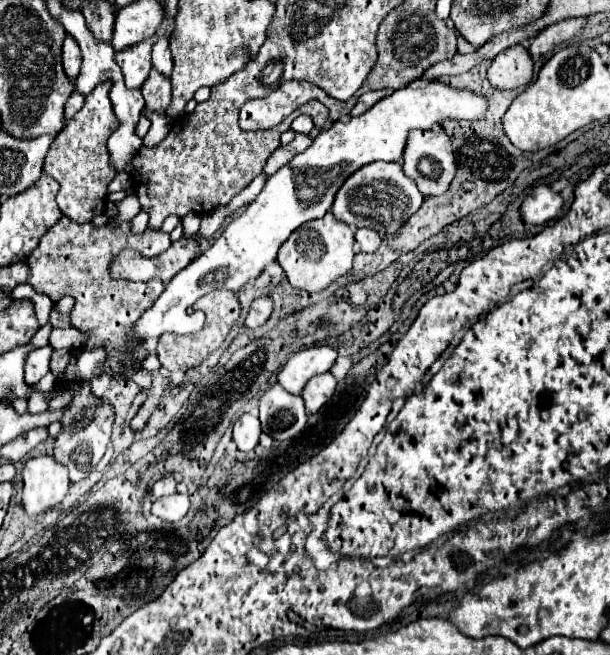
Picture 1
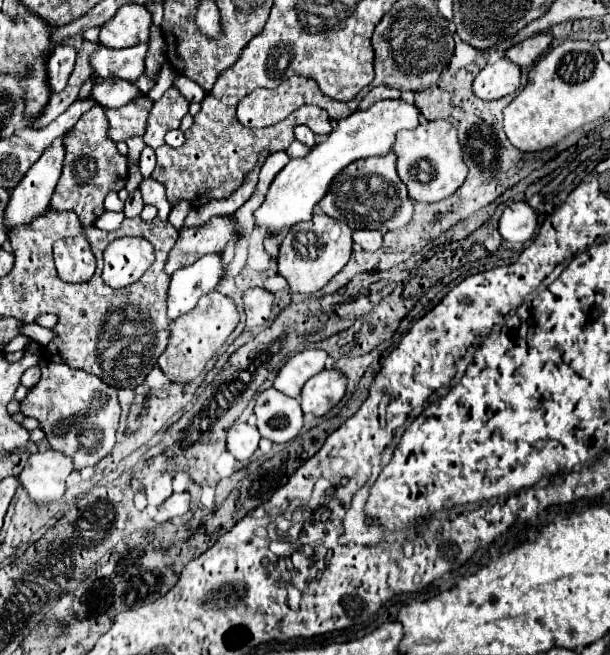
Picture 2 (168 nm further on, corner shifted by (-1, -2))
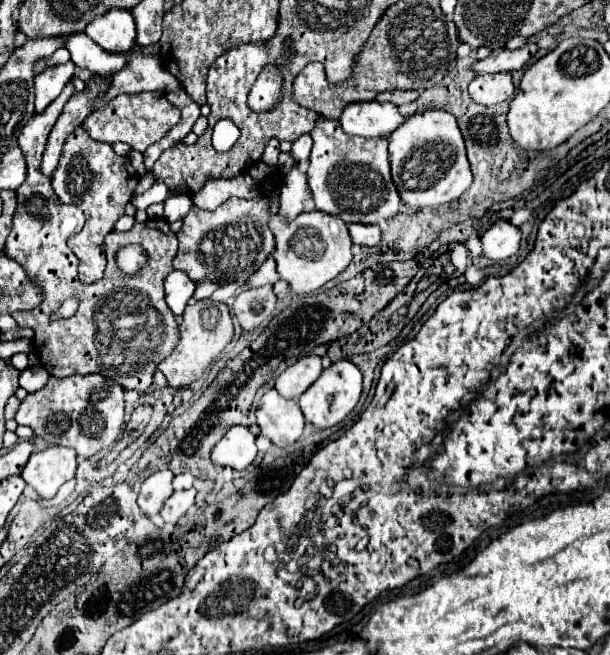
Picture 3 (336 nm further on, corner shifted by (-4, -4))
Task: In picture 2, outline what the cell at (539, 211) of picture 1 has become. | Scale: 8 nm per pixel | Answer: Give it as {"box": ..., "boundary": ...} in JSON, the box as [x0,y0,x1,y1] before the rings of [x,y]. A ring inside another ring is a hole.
{"box":[497,202,537,244],"boundary":[[[513,202],[503,210],[497,228],[505,242],[523,244],[537,228],[537,212],[527,202]]]}

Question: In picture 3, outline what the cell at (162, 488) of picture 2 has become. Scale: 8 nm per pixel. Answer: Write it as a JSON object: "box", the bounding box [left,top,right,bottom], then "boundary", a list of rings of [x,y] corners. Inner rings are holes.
{"box":[138,470,174,516],"boundary":[[[160,470],[144,480],[138,496],[138,506],[144,514],[154,516],[162,510],[164,502],[172,496],[172,478],[174,474],[170,470]]]}

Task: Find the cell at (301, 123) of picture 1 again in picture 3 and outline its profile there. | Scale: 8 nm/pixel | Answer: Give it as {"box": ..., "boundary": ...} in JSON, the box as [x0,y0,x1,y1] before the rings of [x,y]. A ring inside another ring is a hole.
{"box":[290,134,312,162],"boundary":[[[304,134],[304,136],[300,136],[300,138],[292,144],[290,154],[292,154],[298,162],[304,162],[304,160],[308,160],[310,150],[312,150],[312,136],[310,136],[310,134]]]}

